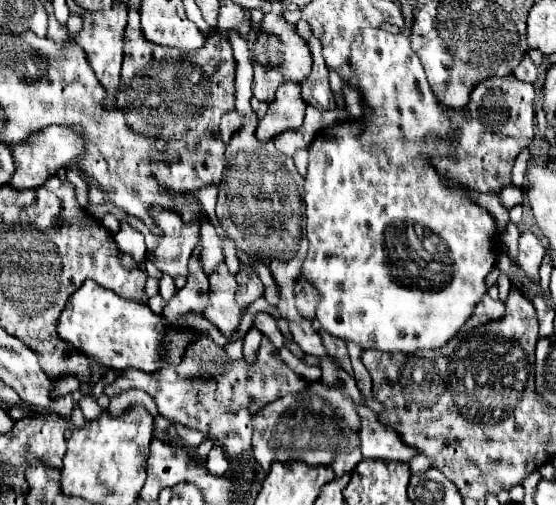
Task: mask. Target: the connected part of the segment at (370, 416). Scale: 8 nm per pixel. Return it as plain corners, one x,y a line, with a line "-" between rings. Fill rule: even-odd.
357,405
357,411
361,419
359,437
364,459
393,459
409,463
415,455
419,455
417,449
403,443
393,427
383,425
373,409

